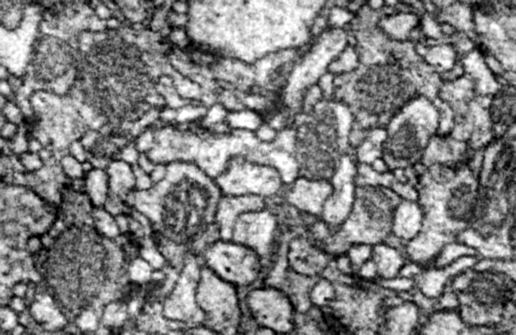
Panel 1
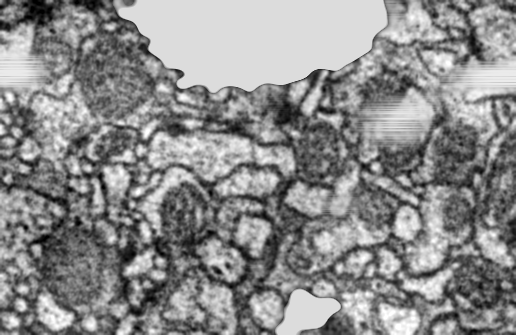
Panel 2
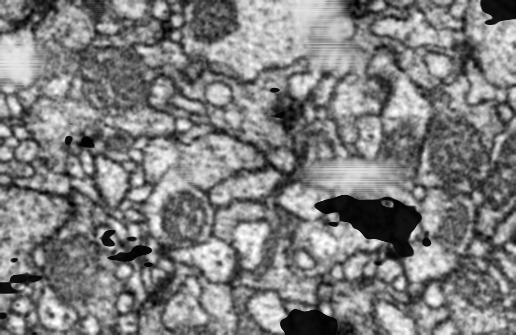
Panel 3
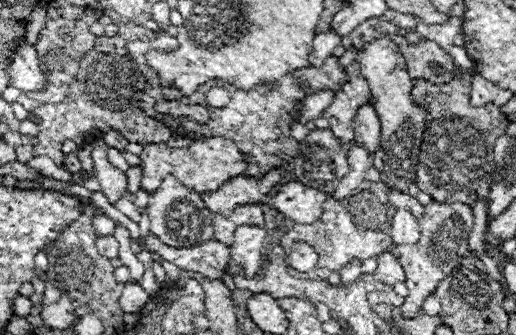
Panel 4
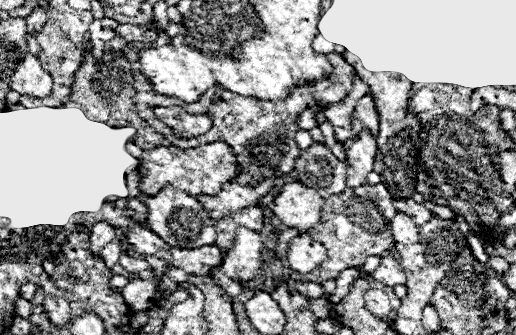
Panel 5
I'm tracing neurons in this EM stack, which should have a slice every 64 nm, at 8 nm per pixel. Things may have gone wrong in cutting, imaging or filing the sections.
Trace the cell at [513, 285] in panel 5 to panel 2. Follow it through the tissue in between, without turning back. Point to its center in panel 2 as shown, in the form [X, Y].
[515, 157]

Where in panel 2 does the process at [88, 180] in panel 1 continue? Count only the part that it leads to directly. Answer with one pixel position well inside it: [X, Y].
[98, 204]

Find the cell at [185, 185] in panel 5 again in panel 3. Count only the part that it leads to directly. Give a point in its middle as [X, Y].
[206, 162]

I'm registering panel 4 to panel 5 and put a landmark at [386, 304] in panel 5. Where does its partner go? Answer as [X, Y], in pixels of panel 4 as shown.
[386, 304]

